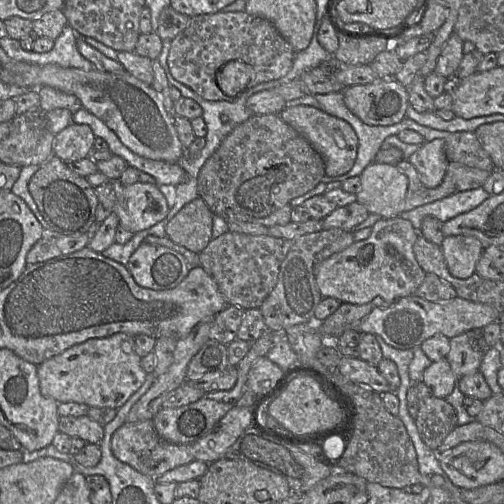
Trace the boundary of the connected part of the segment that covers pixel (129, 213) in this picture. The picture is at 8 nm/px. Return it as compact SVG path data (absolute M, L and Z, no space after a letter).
M132 183L120 185L114 213L119 226L136 233L164 221L171 208L156 185Z

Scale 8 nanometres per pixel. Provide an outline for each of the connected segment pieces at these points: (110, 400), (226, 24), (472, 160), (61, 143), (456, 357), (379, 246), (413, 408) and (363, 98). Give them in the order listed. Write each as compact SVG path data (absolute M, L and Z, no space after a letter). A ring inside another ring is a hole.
M116 333L76 344L37 366L40 392L59 403L75 402L89 407L118 409L143 385L147 372L135 351L134 337Z
M219 11L216 13L212 14L204 14L204 15L198 15L194 17L190 17L189 22L186 26L186 28L179 33L173 40L169 42L170 44L170 50L167 58L167 67L168 67L168 72L169 74L179 83L185 85L186 87L190 88L192 91L194 91L196 94L198 94L200 97L207 101L227 101L227 102L235 102L240 95L244 93L244 91L249 91L251 88L254 86L264 83L264 82L269 82L272 80L279 79L283 76L285 76L292 68L293 63L294 63L294 53L295 51L291 47L291 45L282 37L282 35L277 31L277 29L273 26L271 22L268 20L258 17L258 16L253 16L248 13L244 12L223 12ZM236 60L243 62L244 64L249 65L252 70L251 70L251 80L247 84L247 86L244 88L244 91L239 92L235 96L228 96L224 94L224 92L219 88L216 82L216 73L217 71L224 66L227 62Z
M455 132L444 139L448 161L478 168L488 172L495 170L489 154L482 148L474 132Z
M71 123L55 134L54 156L63 161L77 161L90 156L96 136L87 125Z
M468 331L450 339L450 351L446 357L457 379L479 371L483 352L477 348L477 331Z
M396 217L377 221L368 238L355 241L346 249L317 262L315 282L321 295L352 304L366 304L375 299L397 301L413 296L426 275L413 251L417 237L418 231L406 219Z
M412 382L407 391L407 408L423 443L436 451L458 425L457 414L445 399L433 395L423 382Z
M394 78L344 89L346 107L368 125L389 126L406 117L408 89Z

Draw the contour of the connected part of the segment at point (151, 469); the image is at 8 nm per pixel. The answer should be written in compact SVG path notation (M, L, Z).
M152 420L122 425L111 438L111 450L119 461L151 478L156 478L167 471L195 460L190 445L173 444L165 441L156 432Z

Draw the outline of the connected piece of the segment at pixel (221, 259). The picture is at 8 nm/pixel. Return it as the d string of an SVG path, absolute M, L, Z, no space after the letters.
M227 231L213 238L199 253L201 266L216 282L226 304L243 309L260 308L275 287L280 265L290 249L291 239Z

